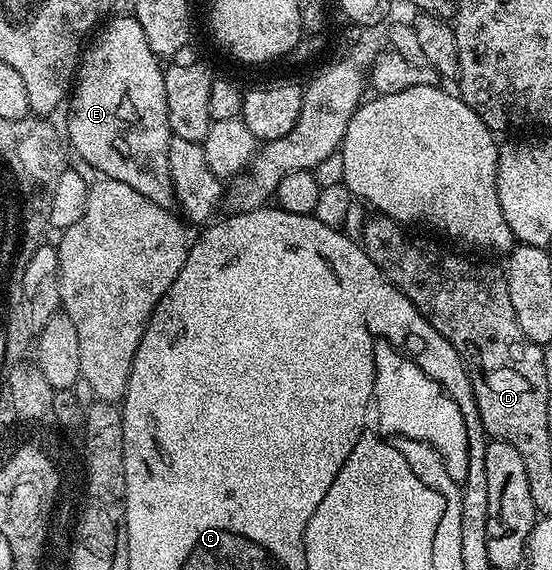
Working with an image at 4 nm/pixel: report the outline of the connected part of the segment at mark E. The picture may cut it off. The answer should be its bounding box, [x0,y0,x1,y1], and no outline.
[65,17,176,209]

